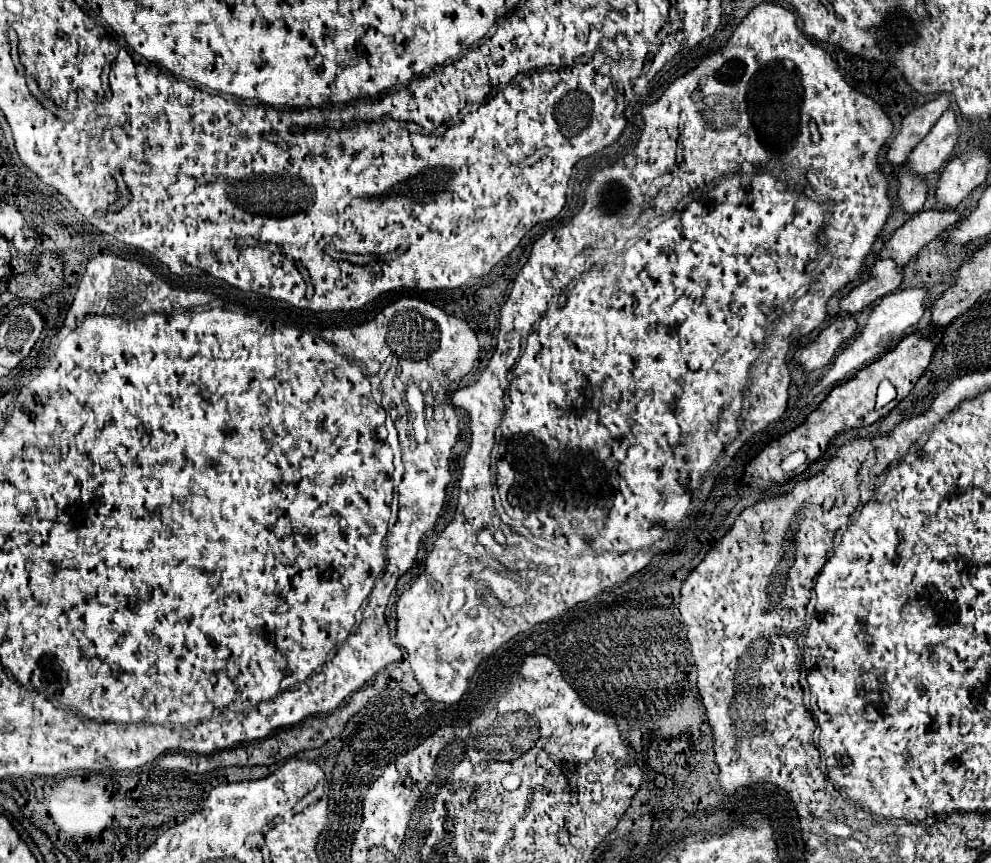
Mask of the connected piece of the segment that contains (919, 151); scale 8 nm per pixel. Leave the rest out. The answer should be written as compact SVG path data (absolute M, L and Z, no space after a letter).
M948 109L936 121L932 131L920 141L920 145L908 155L906 165L910 165L912 173L916 175L928 175L938 171L958 143L958 135L960 127L956 115L952 109Z

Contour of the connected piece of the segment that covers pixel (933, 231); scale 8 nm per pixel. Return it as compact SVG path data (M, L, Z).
M920 211L894 231L890 241L882 247L880 259L892 259L904 267L926 243L936 239L952 223L960 221L958 211Z

